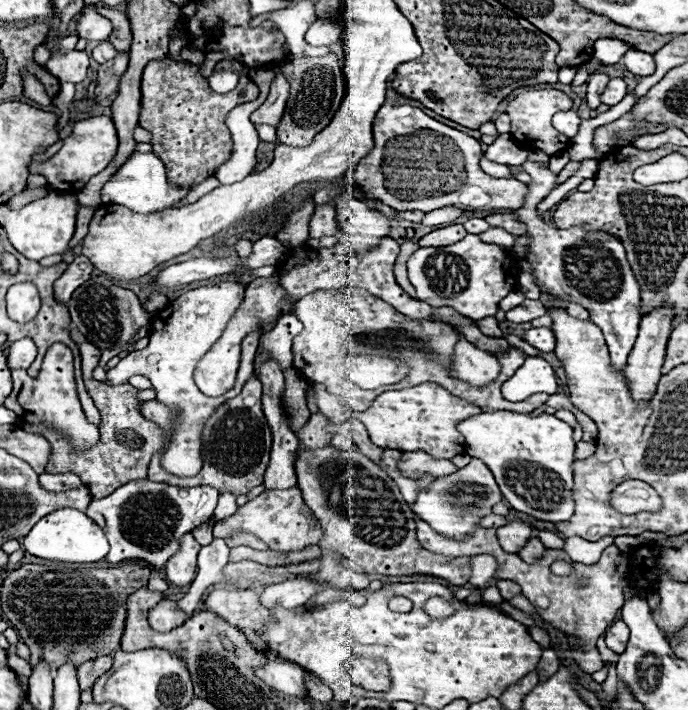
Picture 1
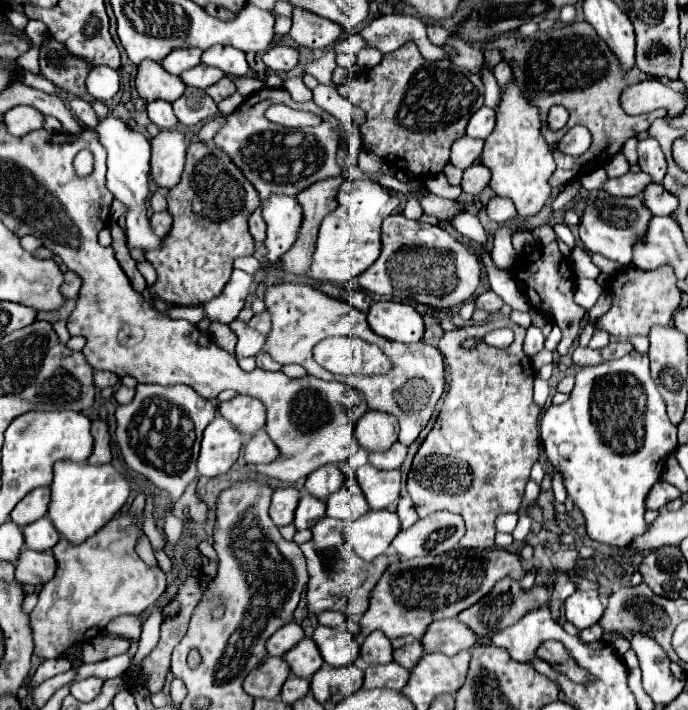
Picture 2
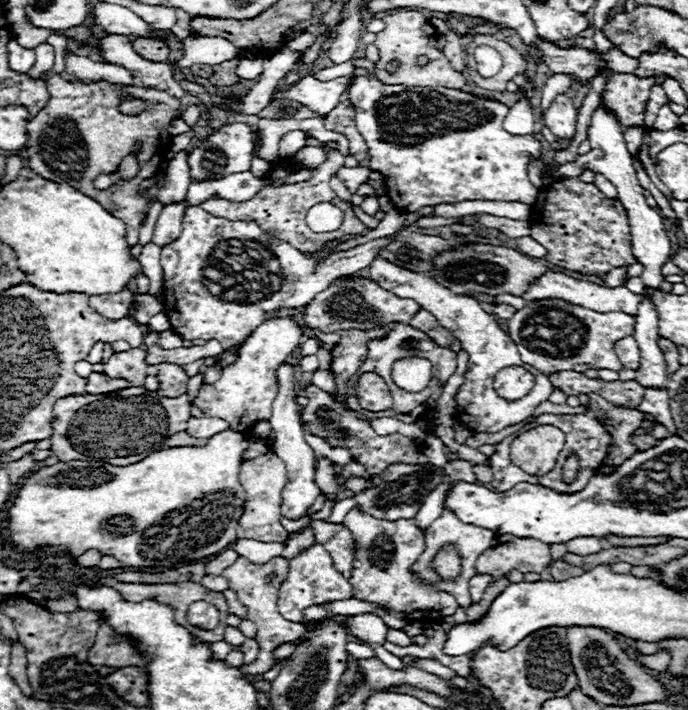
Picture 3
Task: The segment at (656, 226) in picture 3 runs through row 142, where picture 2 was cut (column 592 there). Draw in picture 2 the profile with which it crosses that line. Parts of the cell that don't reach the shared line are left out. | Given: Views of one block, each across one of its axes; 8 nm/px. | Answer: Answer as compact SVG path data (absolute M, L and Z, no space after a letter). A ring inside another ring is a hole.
M596 590L574 592L566 600L564 610L566 610L566 620L572 622L578 630L584 630L584 628L598 624L598 620L604 614L604 606L602 606Z

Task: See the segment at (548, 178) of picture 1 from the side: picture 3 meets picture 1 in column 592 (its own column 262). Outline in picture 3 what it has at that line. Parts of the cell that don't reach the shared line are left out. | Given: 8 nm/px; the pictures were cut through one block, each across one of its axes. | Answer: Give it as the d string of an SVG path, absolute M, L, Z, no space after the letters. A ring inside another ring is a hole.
M190 206L182 220L182 234L178 236L178 240L166 244L160 254L160 264L164 272L164 306L166 306L166 314L170 318L172 330L182 340L198 340L198 338L218 340L222 344L222 350L228 350L236 344L246 342L246 338L264 320L276 318L280 310L304 306L318 292L328 288L332 280L340 276L350 276L370 266L372 260L380 254L380 250L392 242L392 238L394 234L370 240L362 246L356 246L344 252L336 252L328 258L314 260L304 256L288 242L266 234L252 220L228 220L228 218L210 214L200 206Z

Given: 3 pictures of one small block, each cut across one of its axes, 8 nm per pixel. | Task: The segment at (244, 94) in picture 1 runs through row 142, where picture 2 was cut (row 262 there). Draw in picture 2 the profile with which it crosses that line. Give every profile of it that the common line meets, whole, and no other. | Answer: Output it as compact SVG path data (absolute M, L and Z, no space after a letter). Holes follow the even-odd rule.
M190 140L182 180L176 184L176 188L168 190L166 200L178 200L178 204L176 208L172 206L172 212L176 212L176 216L172 230L164 238L164 248L146 252L148 262L154 266L158 274L158 280L152 286L152 294L160 296L162 300L174 306L200 306L222 292L224 284L230 280L234 258L252 256L254 238L248 232L248 218L260 206L260 196L256 188L244 178L244 174L234 166L228 154L224 154L224 150L220 150L214 142L204 144L200 140Z

